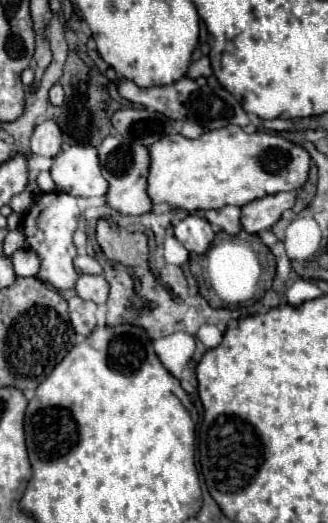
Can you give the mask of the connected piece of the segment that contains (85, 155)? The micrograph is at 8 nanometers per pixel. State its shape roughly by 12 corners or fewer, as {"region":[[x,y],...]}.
{"region":[[70,146],[50,168],[60,192],[104,196],[98,150]]}

